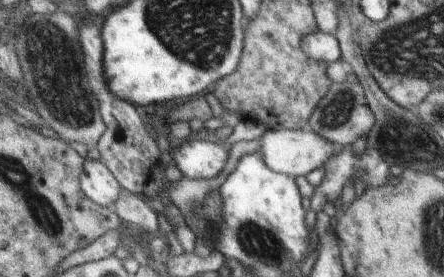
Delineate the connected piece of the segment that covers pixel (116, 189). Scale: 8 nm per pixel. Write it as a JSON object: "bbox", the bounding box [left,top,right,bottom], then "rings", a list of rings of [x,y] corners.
{"bbox":[81,160,124,209],"rings":[[[85,160],[85,170],[81,174],[81,187],[88,198],[100,206],[113,209],[124,189],[114,173],[101,161]]]}

